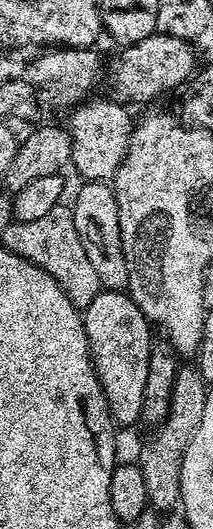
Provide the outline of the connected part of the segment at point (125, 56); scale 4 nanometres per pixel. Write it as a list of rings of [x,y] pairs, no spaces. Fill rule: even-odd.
[[[152,33],[136,44],[119,49],[118,59],[110,66],[109,92],[118,102],[150,102],[165,90],[174,90],[186,77],[195,73],[196,55],[193,48],[182,38]]]

